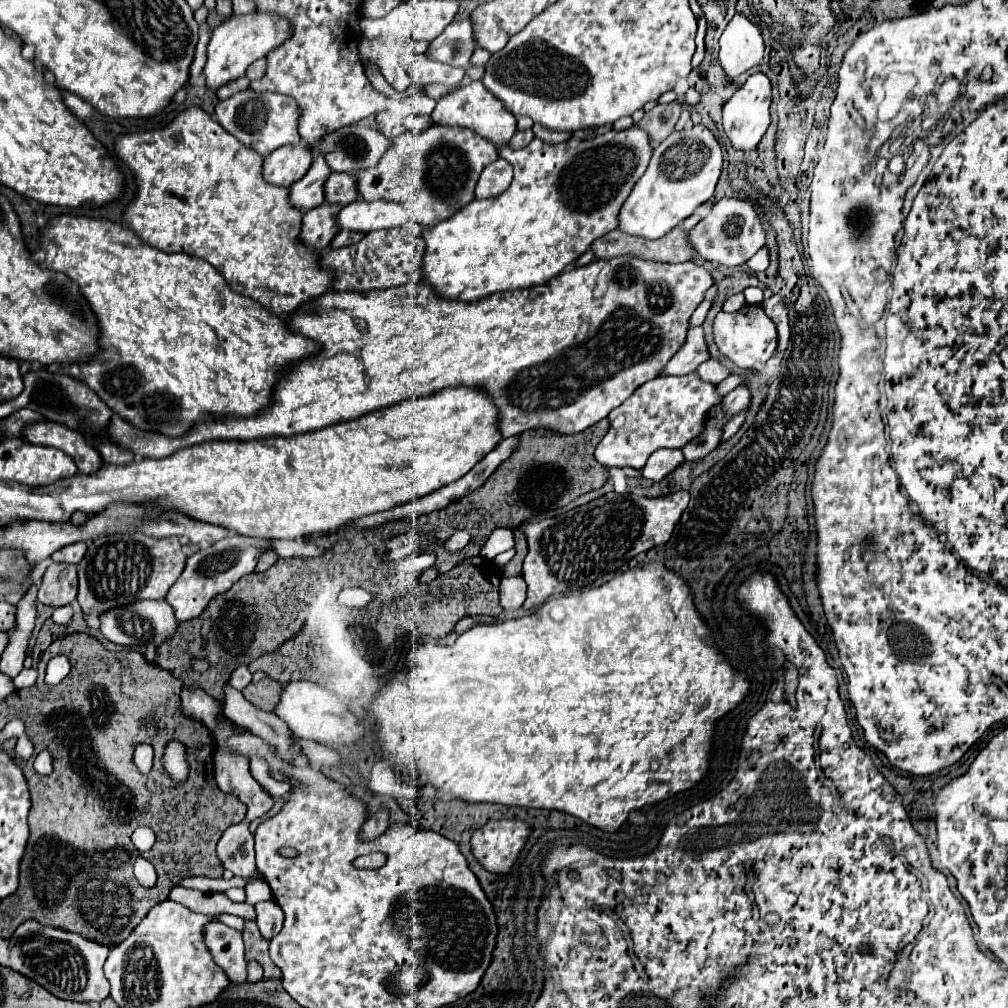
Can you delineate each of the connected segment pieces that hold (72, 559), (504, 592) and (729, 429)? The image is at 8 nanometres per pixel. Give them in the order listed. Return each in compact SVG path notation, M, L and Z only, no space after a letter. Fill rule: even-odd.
M75 542L75 544L69 544L65 548L59 548L57 552L53 552L51 560L53 562L69 562L69 564L79 564L83 560L87 552L87 544L85 542Z
M513 576L513 578L503 578L501 580L501 606L505 610L517 610L523 606L525 602L525 580L521 576Z
M747 408L741 410L739 414L731 416L731 418L725 422L723 432L721 432L721 442L727 442L729 438L733 438L733 436L737 434L737 430L739 430L739 428L743 426L743 422L745 422L745 416L747 416Z

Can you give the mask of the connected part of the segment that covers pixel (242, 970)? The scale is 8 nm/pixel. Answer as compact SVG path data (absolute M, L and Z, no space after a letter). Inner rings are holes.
M221 922L207 924L205 944L211 950L215 962L227 972L233 984L243 984L247 980L247 960L243 950L243 938L237 930Z

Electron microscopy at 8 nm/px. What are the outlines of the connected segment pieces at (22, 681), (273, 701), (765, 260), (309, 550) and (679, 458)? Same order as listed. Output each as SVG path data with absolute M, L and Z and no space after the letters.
M21 670L21 674L13 680L15 688L29 688L29 686L35 686L37 682L37 672L31 672L31 670Z
M263 678L257 684L249 684L243 690L243 696L255 704L257 708L265 710L265 712L275 712L275 706L279 704L279 696L281 696L283 684L271 680L271 678Z
M763 246L753 258L747 260L747 266L751 268L751 272L763 272L769 268L769 248Z
M273 540L275 542L275 550L281 558L313 558L313 556L321 556L321 548L315 544L307 544L303 540L291 540L291 542L281 542L281 540Z
M657 450L649 456L645 468L643 468L643 476L647 480L653 480L653 482L661 482L665 476L669 476L675 468L679 468L681 464L685 462L683 458L683 452L679 450Z

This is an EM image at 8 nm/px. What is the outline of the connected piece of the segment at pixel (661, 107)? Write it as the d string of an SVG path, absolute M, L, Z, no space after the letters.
M675 100L671 104L657 104L653 110L645 112L639 126L651 136L653 148L659 146L663 142L663 138L667 138L675 130L675 124L681 116L681 108L683 108L683 104L679 100Z

